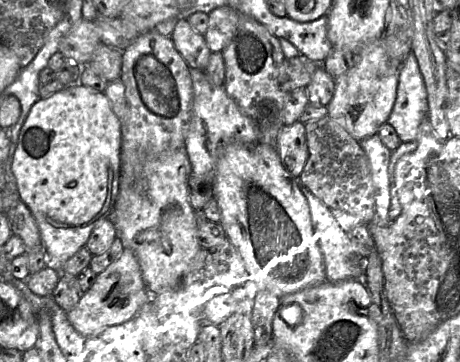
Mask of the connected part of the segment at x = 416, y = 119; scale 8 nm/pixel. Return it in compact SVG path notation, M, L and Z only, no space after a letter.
M411 52L399 71L396 99L388 123L402 142L412 142L417 138L419 125L428 117L428 111L424 79Z

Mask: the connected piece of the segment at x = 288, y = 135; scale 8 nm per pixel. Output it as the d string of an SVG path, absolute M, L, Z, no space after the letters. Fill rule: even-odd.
M304 123L285 124L276 141L281 162L300 182L300 176L309 159L309 148Z

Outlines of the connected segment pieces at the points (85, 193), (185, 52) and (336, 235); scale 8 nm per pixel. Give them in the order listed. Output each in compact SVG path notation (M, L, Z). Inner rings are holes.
M81 84L66 86L52 96L39 99L32 107L19 135L16 150L12 157L12 172L16 179L17 192L21 200L31 210L39 224L45 241L47 253L54 265L54 271L66 275L68 267L76 262L83 254L90 252L91 242L97 231L106 223L113 223L115 219L115 207L120 191L120 178L122 174L122 122L113 111L111 103L105 92L99 92L93 88Z
M180 19L171 36L176 50L190 68L204 71L212 53L204 35L198 33L187 19Z
M301 186L309 207L315 238L323 255L329 282L362 279L364 258L331 210Z

